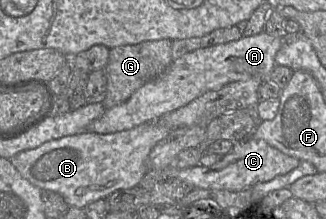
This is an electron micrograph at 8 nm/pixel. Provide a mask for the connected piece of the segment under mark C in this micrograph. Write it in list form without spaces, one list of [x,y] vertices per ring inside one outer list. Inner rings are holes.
[[[249,137],[233,143],[233,149],[215,164],[209,167],[199,164],[189,168],[181,168],[177,179],[188,183],[193,188],[242,191],[251,189],[258,183],[270,181],[276,176],[284,175],[295,169],[301,162],[295,157],[284,154],[262,139]]]

